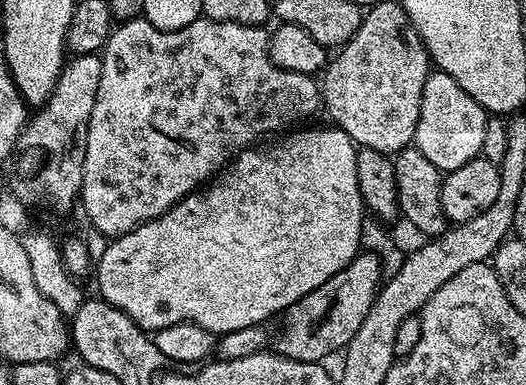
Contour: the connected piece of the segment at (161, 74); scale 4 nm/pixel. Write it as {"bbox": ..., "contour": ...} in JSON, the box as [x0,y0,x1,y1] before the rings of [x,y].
{"bbox":[80,18,320,238],"contour":[[[144,18],[123,20],[111,31],[106,44],[100,53],[100,90],[96,90],[96,106],[92,106],[92,118],[88,122],[88,142],[84,154],[84,174],[82,175],[82,191],[80,193],[80,208],[86,211],[90,224],[98,232],[103,232],[106,238],[123,236],[136,226],[154,220],[164,214],[176,202],[180,202],[189,192],[197,192],[215,174],[222,171],[239,152],[257,145],[270,131],[281,133],[291,126],[303,123],[305,116],[310,116],[320,108],[320,84],[314,76],[305,76],[292,70],[284,70],[270,61],[268,47],[268,32],[265,27],[244,26],[236,22],[220,22],[199,18],[180,30],[165,32]]]}

